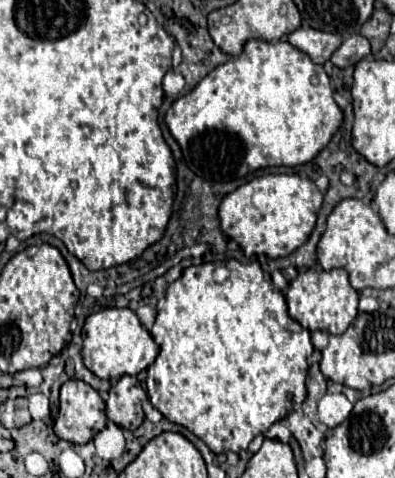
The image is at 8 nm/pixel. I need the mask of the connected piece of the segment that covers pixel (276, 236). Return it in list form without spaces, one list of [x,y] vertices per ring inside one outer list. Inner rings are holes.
[[[265,175],[241,185],[223,199],[219,207],[221,231],[227,237],[235,239],[247,257],[285,257],[307,241],[307,235],[311,235],[315,227],[321,203],[323,193],[309,177]]]

